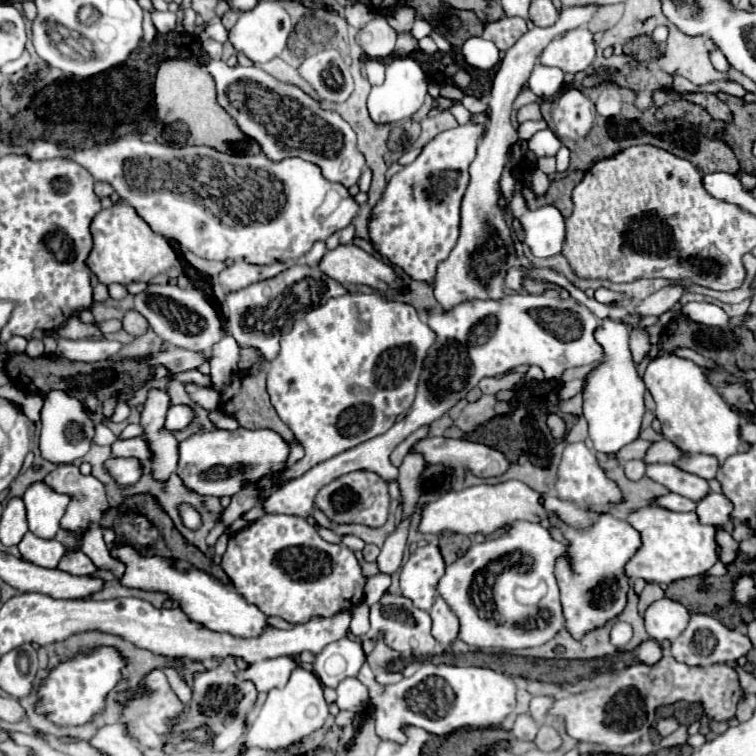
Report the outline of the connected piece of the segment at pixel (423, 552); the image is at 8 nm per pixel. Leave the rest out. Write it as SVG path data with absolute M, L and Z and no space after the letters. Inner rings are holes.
M435 542L419 546L411 552L407 564L401 568L401 594L419 610L429 610L435 596L435 584L445 572L445 562Z

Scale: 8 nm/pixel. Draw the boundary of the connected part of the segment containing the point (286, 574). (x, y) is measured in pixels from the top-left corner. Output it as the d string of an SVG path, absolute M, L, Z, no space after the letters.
M265 514L261 520L231 534L221 566L249 604L255 604L267 616L279 616L291 624L301 624L311 616L333 616L343 610L353 610L363 602L365 578L355 554L347 546L325 542L301 516Z

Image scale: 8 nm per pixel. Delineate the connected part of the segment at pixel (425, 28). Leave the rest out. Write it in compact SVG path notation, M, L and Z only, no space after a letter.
M415 20L411 32L413 32L413 36L415 36L417 40L421 40L421 38L425 38L427 34L431 34L431 30L433 30L431 22L427 22L427 20Z

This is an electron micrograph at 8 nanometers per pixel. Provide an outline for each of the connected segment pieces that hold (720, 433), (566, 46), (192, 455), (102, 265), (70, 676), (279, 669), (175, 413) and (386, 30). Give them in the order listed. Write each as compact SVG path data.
M659 356L649 362L645 370L645 386L653 394L657 404L657 418L665 438L677 444L687 454L709 454L715 456L719 466L739 452L741 444L741 416L729 408L729 404L707 384L703 370L677 356Z
M585 26L567 32L561 38L555 38L539 56L541 64L555 66L563 72L577 74L587 70L595 60L595 42L593 32Z
M237 428L233 432L229 430L213 430L213 432L203 432L203 434L191 434L187 440L179 442L179 464L177 464L177 476L181 478L181 482L197 492L197 494L207 494L207 496L233 496L237 494L239 488L239 480L255 480L255 476L263 476L263 472L271 472L271 468L279 468L279 464L287 464L287 456L289 456L289 446L287 442L267 430L245 430L245 428Z
M117 202L111 208L101 210L91 224L91 234L93 250L87 264L103 284L119 282L127 286L131 282L149 282L157 274L171 270L179 260L169 242L161 234L155 234L149 224L135 212L135 208L125 202Z
M101 648L91 654L79 654L71 662L61 662L49 672L49 678L43 680L37 710L47 714L57 726L79 726L89 722L105 708L105 696L121 680L123 664L119 652L113 648Z
M281 656L275 660L261 660L259 664L251 664L245 672L241 672L241 678L251 680L259 692L269 692L273 688L283 688L297 666L299 660L289 656Z
M171 406L167 412L165 428L167 430L183 430L183 428L188 427L195 417L192 410L189 406Z
M375 16L357 32L357 44L369 58L387 58L393 54L397 32L383 16Z

